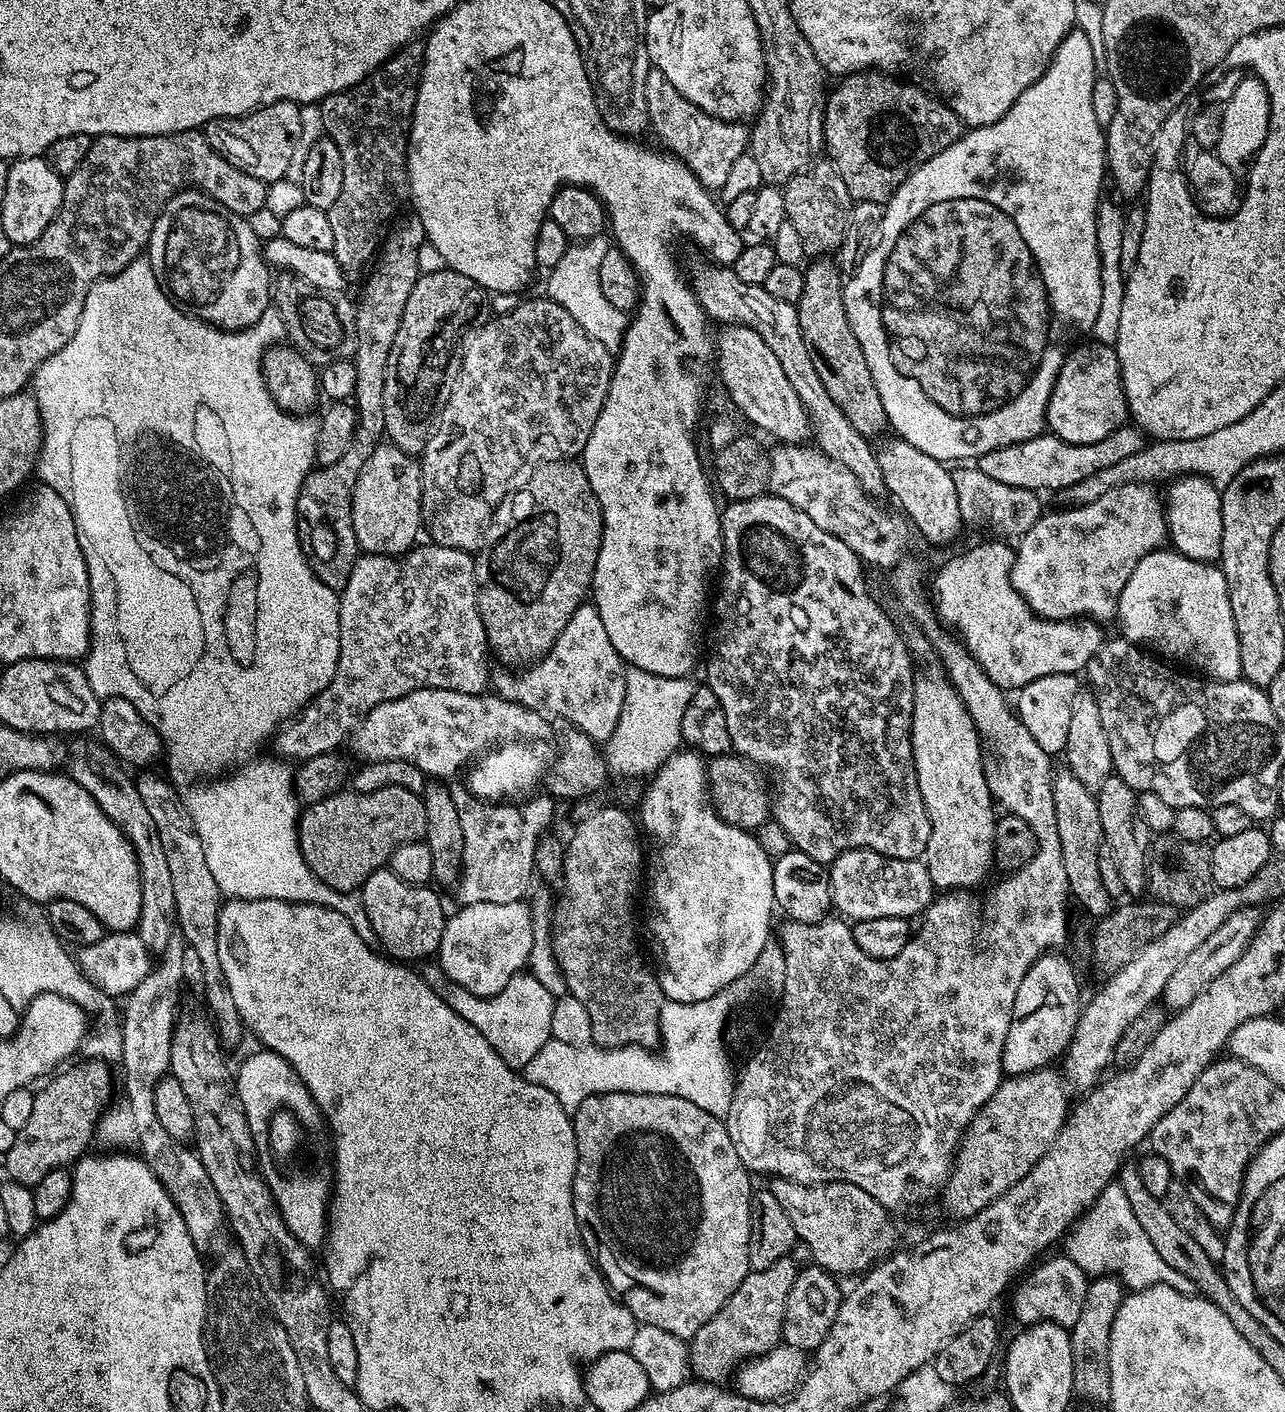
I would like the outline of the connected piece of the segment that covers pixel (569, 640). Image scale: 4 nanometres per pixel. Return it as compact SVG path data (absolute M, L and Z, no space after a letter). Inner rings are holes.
M585 602L578 610L574 610L570 622L566 622L562 634L558 634L552 649L535 664L523 670L513 670L508 666L501 667L499 670L501 672L493 671L490 676L490 684L495 695L532 708L541 714L557 712L562 719L569 720L567 722L569 725L584 731L597 742L606 742L610 739L622 714L622 706L626 698L624 677L626 665L614 650L614 646L610 646L610 637L606 634L606 626L602 626L602 618L598 614L595 603Z

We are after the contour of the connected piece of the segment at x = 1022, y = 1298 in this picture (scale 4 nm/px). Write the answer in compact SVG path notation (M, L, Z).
M1066 1254L1043 1260L1041 1259L1015 1285L1015 1288L1017 1287L1016 1293L1014 1293L1015 1288L1011 1293L1011 1296L1013 1295L1012 1312L1016 1315L1018 1324L1022 1326L1041 1324L1042 1321L1049 1320L1058 1326L1071 1330L1074 1322L1078 1322L1078 1314L1082 1314L1082 1302L1086 1302L1086 1290L1090 1283L1090 1277Z

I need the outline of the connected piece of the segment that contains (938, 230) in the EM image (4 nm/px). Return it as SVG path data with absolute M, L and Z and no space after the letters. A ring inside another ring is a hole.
M1077 26L1073 27L1072 31L1067 32L1062 38L1058 50L1053 54L1052 60L1048 64L1048 69L1042 74L1042 78L1038 78L1038 82L1031 84L1031 86L1012 103L1010 110L1006 110L1006 114L1002 114L1002 118L998 118L998 122L994 122L990 126L982 126L981 128L965 131L953 144L946 146L946 150L934 154L925 164L919 164L919 166L896 187L896 193L892 195L891 200L887 201L884 209L884 217L882 218L882 226L880 227L880 235L876 237L876 243L869 248L867 254L860 259L860 263L856 265L854 274L852 274L856 276L847 277L847 279L844 280L846 318L854 330L854 338L858 338L858 346L862 346L862 354L866 354L866 366L870 366L870 374L874 374L874 386L878 386L878 395L882 397L882 406L886 410L886 418L888 419L891 431L896 431L893 433L895 433L899 439L910 442L910 446L918 446L918 450L922 450L922 454L930 454L930 458L934 458L935 460L941 462L949 462L948 460L968 460L968 462L974 462L982 454L986 454L990 450L998 450L998 446L1010 446L1018 442L1026 442L1030 438L1041 435L1046 428L1044 415L1048 409L1050 390L1054 386L1056 375L1062 366L1064 357L1069 351L1073 341L1080 338L1075 338L1075 336L1080 336L1083 332L1084 335L1091 333L1092 327L1094 326L1094 318L1098 318L1098 306L1102 302L1102 274L1100 273L1100 263L1098 262L1096 208L1102 202L1100 187L1103 186L1104 180L1106 184L1106 132L1102 127L1102 120L1100 124L1099 118L1096 117L1096 104L1092 101L1092 91L1095 90L1096 79L1098 79L1098 73L1094 66L1094 54L1097 49L1092 45L1092 40L1093 37L1089 35L1089 33L1084 32ZM912 380L916 380L917 386L924 391L924 396L928 400L912 400Z

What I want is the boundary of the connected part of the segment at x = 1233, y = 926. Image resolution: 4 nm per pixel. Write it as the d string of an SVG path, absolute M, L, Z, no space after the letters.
M1245 906L1230 914L1230 918L1226 918L1226 922L1222 922L1222 926L1218 926L1218 930L1214 930L1214 934L1210 934L1210 938L1206 938L1206 942L1198 946L1198 950L1193 950L1182 961L1182 966L1174 970L1174 974L1170 974L1170 982L1166 982L1162 997L1165 1009L1179 1010L1190 1006L1190 1002L1194 1002L1194 998L1198 998L1198 994L1202 994L1202 990L1206 990L1206 986L1210 986L1210 982L1214 982L1214 978L1222 974L1222 970L1228 970L1238 960L1252 941L1256 929L1260 927L1261 917L1255 916L1250 909L1251 907Z

